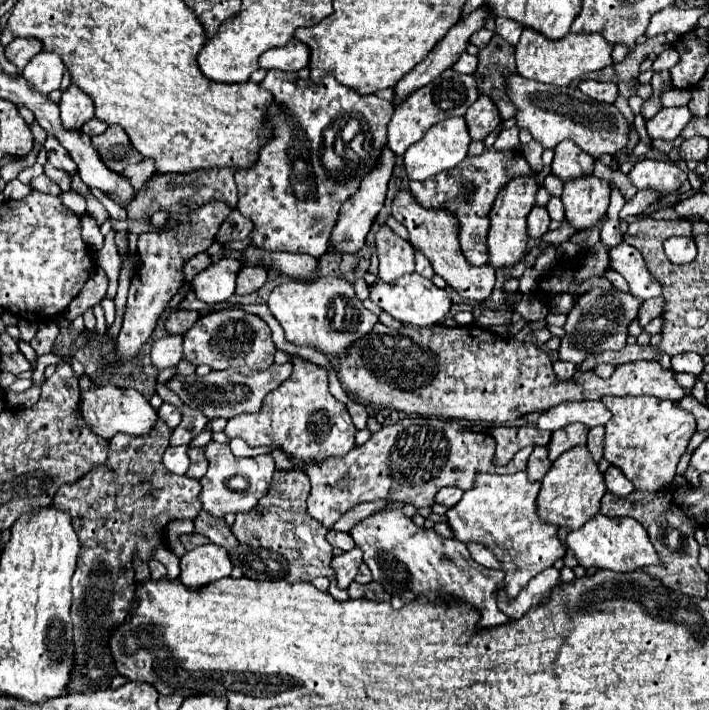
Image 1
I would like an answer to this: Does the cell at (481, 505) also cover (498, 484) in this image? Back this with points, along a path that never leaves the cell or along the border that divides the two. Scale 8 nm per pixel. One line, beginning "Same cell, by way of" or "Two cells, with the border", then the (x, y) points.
Same cell, by way of (483, 507)

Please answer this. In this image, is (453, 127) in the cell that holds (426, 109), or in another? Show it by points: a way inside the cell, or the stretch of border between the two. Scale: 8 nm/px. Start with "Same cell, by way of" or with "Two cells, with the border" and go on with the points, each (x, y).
Two cells, with the border (402, 157), (407, 152), (407, 149), (417, 143), (417, 141), (420, 141), (423, 135), (435, 123), (447, 120), (449, 117), (464, 116)

